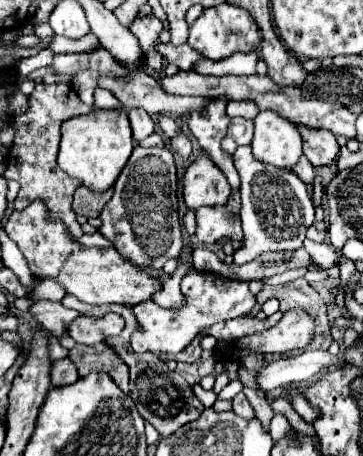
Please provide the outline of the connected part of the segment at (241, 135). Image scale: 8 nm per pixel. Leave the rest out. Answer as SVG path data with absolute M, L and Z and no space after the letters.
M232 118L228 126L228 136L232 136L236 144L250 144L252 142L252 122L246 118Z

